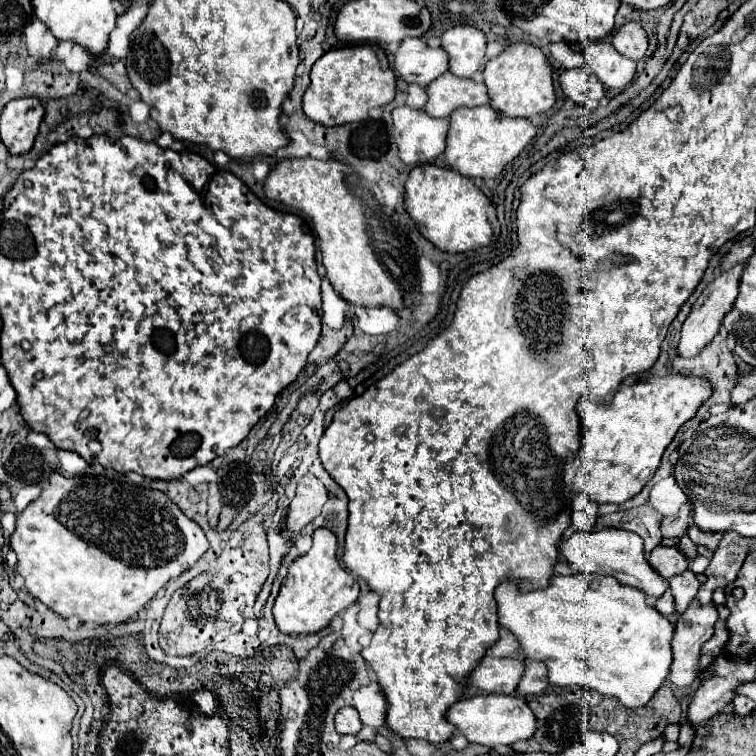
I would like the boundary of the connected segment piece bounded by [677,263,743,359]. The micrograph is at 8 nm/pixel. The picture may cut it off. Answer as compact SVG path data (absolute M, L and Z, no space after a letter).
M743 263L735 265L733 269L729 271L723 271L713 283L709 283L703 293L697 297L697 301L693 303L691 307L691 313L687 315L683 327L681 327L681 339L679 339L679 345L677 345L677 355L683 357L683 359L689 359L689 357L695 357L697 353L701 353L701 349L705 349L705 345L709 341L713 341L713 337L719 333L719 327L721 327L721 321L725 317L725 313L731 309L733 301L737 299L737 293L739 293L739 277L741 277L741 271L743 271Z

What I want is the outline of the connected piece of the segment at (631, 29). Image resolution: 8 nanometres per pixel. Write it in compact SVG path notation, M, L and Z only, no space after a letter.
M631 21L631 23L625 23L625 25L613 35L611 45L613 45L621 55L639 61L639 59L645 55L645 51L647 51L647 33L645 33L645 29L643 29L639 23Z

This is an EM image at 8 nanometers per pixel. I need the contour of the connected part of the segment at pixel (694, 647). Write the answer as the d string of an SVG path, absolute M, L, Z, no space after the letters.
M691 601L689 609L675 623L673 635L673 663L669 671L669 681L677 687L687 687L697 679L699 649L713 635L713 625L717 621L717 611L711 605L699 605Z

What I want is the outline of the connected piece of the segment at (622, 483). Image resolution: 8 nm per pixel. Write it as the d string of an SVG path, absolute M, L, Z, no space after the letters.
M649 377L633 387L621 387L609 405L589 405L581 399L577 413L583 425L581 469L575 491L585 493L595 503L623 503L635 497L655 475L661 455L673 441L677 429L689 421L699 405L709 399L709 383L693 377Z

